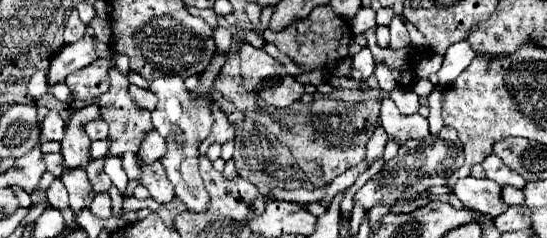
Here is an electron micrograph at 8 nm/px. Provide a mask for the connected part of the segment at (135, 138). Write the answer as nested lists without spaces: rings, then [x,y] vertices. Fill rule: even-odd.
[[[109,68],[109,90],[97,98],[97,106],[101,112],[101,118],[109,124],[109,138],[111,138],[111,148],[107,156],[123,156],[125,152],[137,152],[141,136],[153,128],[151,124],[151,114],[149,110],[137,106],[131,96],[127,94],[127,76],[123,76],[117,68]]]

